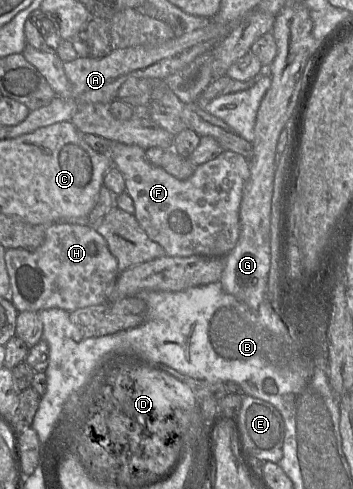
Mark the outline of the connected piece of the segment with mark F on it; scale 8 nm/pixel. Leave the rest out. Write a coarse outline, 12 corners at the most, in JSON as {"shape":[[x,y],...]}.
{"shape":[[111,142],[134,216],[168,256],[225,257],[249,161],[225,150],[179,180]]}

